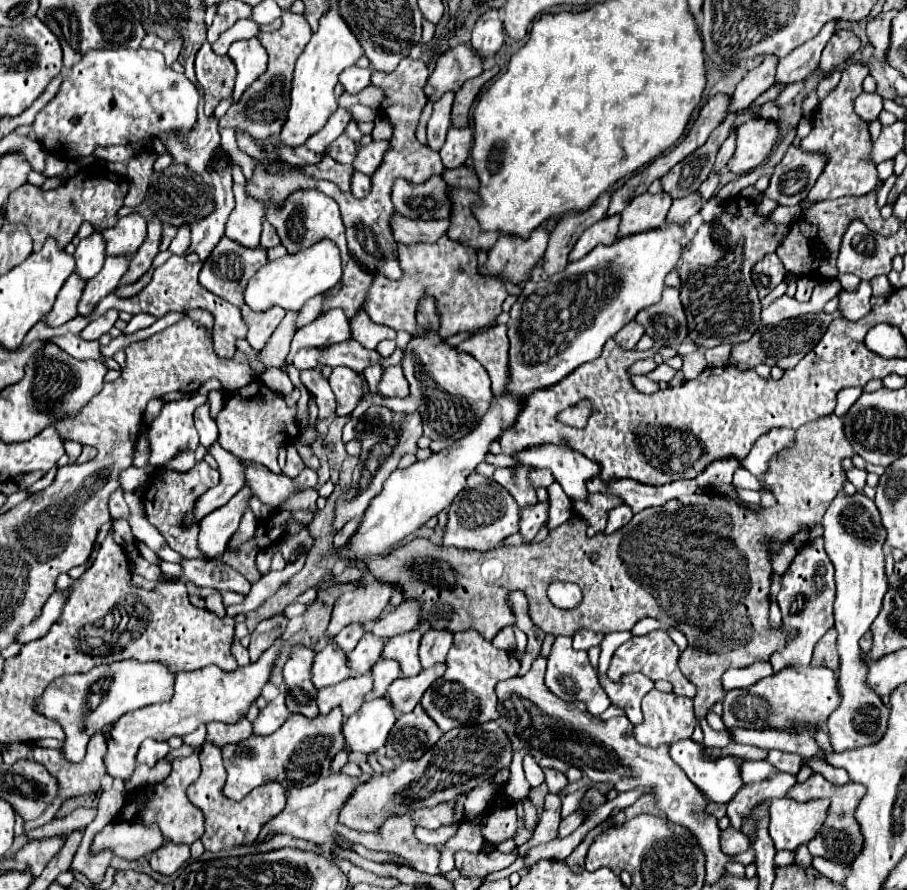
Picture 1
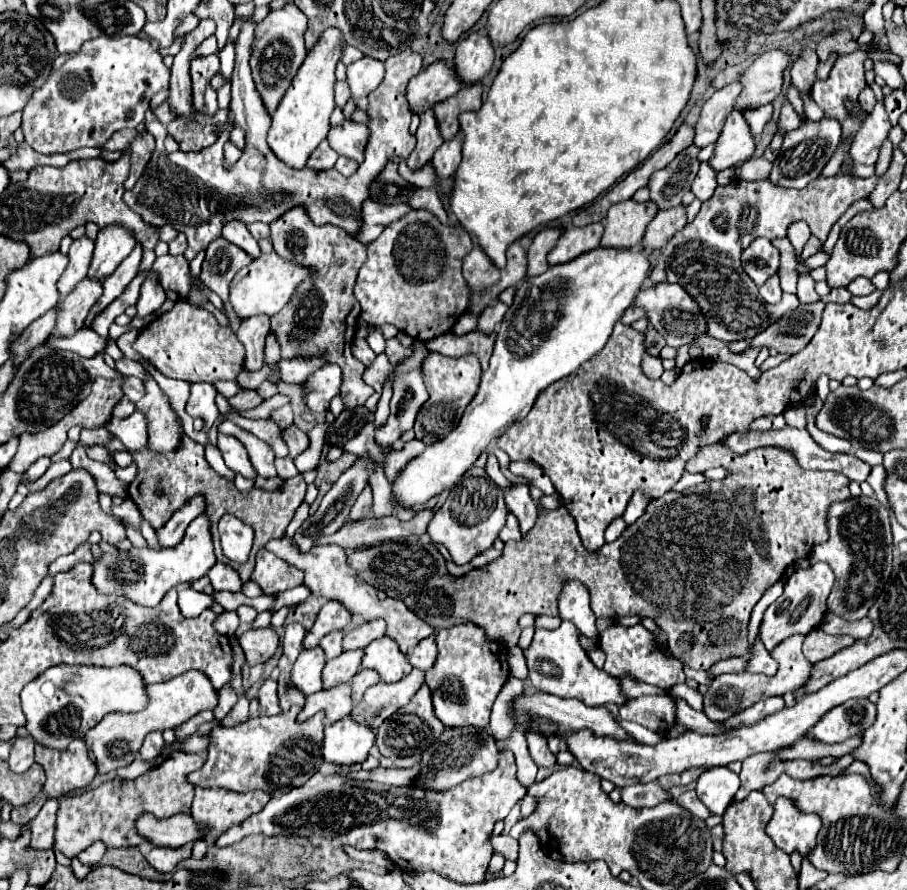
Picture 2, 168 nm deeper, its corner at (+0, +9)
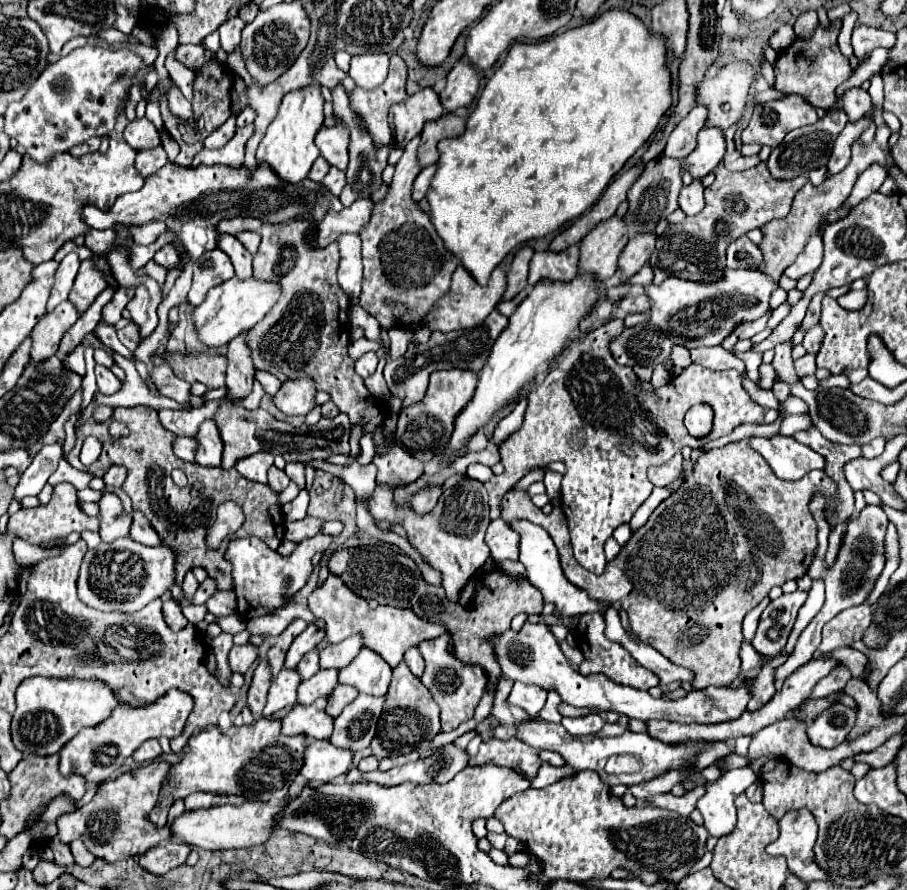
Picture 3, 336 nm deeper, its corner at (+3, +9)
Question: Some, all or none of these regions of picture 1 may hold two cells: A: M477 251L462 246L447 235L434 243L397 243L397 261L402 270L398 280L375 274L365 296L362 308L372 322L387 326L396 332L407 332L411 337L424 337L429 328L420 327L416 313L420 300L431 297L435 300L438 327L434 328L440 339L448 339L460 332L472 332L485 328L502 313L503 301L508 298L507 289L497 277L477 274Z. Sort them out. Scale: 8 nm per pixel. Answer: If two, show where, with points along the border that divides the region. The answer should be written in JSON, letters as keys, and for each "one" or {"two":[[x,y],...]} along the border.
{"A":"one"}

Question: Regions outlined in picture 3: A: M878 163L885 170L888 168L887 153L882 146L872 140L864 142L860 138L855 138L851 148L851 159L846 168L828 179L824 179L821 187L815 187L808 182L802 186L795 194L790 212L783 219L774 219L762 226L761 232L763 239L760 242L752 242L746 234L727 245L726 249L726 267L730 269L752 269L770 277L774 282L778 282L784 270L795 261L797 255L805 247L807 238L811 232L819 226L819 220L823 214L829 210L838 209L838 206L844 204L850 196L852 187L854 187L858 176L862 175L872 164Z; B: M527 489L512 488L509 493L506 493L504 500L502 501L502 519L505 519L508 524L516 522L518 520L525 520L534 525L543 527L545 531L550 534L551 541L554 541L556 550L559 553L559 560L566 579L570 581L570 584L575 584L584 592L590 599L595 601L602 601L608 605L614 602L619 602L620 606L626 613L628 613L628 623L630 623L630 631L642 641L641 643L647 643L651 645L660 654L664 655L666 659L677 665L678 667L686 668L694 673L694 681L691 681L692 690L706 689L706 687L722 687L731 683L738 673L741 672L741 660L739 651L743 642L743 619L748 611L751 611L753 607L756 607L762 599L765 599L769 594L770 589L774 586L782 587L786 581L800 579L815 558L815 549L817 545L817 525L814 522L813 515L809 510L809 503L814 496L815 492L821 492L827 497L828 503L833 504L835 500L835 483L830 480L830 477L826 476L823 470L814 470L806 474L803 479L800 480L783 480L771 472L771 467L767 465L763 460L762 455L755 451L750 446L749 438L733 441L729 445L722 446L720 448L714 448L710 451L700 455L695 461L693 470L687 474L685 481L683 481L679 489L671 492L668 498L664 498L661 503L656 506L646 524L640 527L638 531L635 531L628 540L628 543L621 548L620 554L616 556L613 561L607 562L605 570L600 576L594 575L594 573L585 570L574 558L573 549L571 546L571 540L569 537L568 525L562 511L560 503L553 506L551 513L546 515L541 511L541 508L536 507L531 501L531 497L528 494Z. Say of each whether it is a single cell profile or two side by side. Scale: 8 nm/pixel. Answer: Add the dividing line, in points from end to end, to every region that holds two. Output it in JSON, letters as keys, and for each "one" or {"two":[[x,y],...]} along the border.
{"A":{"two":[[756,243],[762,259],[752,267]]},"B":"one"}

